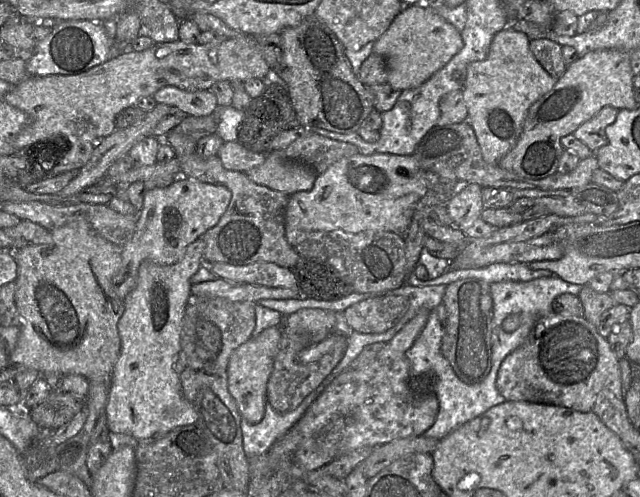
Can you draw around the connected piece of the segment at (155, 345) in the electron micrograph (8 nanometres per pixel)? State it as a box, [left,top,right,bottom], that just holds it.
[106,238,205,441]

